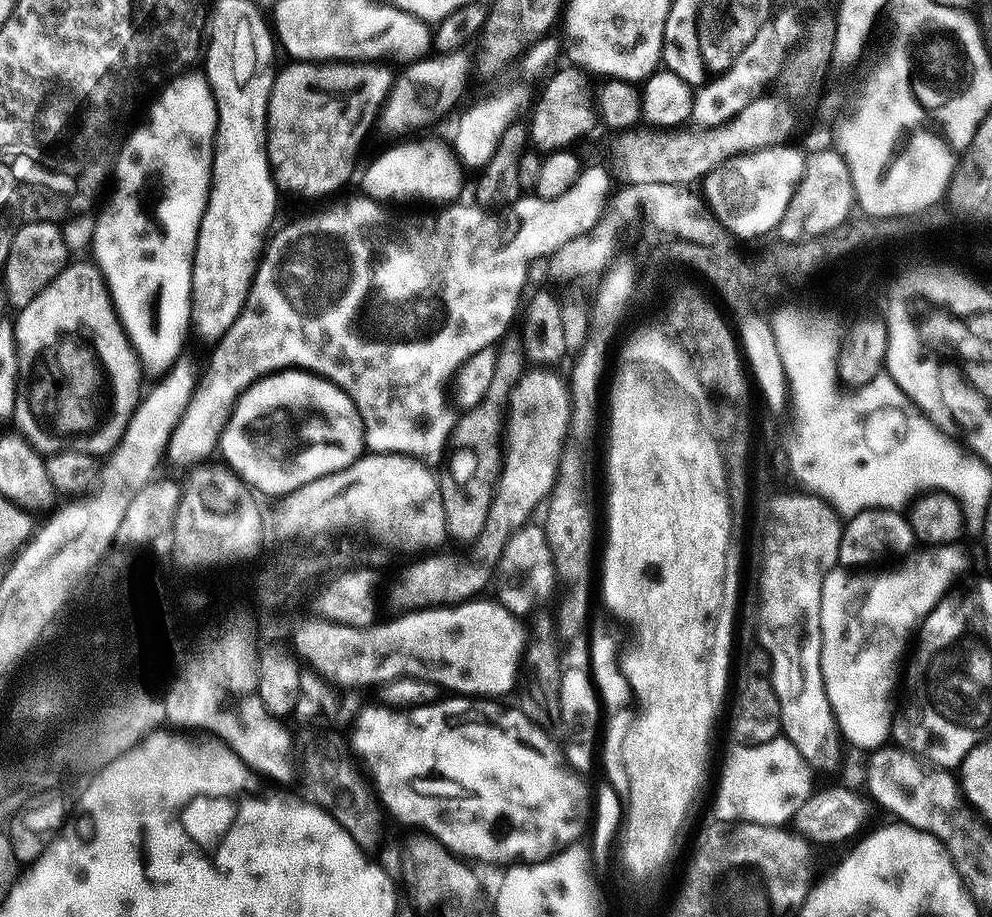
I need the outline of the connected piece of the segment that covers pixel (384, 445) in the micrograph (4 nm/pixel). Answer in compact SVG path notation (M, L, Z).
M357 194L357 196L352 196L349 200L340 200L337 204L332 204L329 208L324 208L321 212L312 212L309 216L304 216L301 220L296 220L293 224L288 224L280 233L273 235L271 239L267 241L266 247L260 257L260 264L256 268L256 277L252 283L252 288L248 291L248 297L244 303L244 308L238 314L238 318L234 322L234 326L230 326L230 330L226 330L226 334L220 339L215 341L214 347L216 348L212 352L212 357L208 360L208 365L202 368L202 375L199 377L196 389L192 391L192 397L190 402L186 406L184 411L184 417L180 419L176 424L176 429L172 431L172 436L168 439L168 451L166 453L167 459L173 460L176 464L188 464L187 466L199 465L206 456L210 455L211 452L215 453L217 451L220 435L224 433L225 426L228 425L228 420L232 416L232 412L236 408L236 403L240 395L247 390L254 382L258 382L264 376L271 376L272 373L281 370L303 370L306 372L315 372L317 376L324 377L332 384L337 384L341 390L347 394L352 401L356 403L357 408L360 409L361 413L367 419L364 421L364 437L366 439L366 444L372 452L398 452L405 454L407 456L417 457L425 462L433 462L440 456L440 451L442 453L445 451L446 445L449 443L452 429L454 427L454 415L452 416L453 409L450 407L448 409L448 404L444 401L444 380L448 381L455 375L456 369L460 365L464 364L465 361L469 360L474 354L478 354L478 350L483 348L491 348L497 342L503 341L505 339L508 326L512 322L512 318L516 314L516 307L520 304L520 295L524 292L524 283L530 279L530 272L524 269L524 260L533 260L535 257L532 252L536 252L536 244L532 244L532 216L516 216L516 224L512 224L512 232L504 232L500 236L496 236L496 227L501 224L501 221L497 217L492 217L491 211L485 210L483 207L477 206L475 203L464 204L465 202L456 202L451 206L444 206L439 209L440 212L437 216L395 216L392 212L387 212L385 205L379 200L372 200L369 196L363 194Z

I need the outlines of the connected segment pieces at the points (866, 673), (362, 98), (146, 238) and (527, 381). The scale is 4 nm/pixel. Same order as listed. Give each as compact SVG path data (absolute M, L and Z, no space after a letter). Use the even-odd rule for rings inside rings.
M955 543L921 547L921 552L905 555L897 568L884 570L884 580L872 580L872 570L845 570L840 566L826 574L821 590L822 678L839 735L844 735L854 747L875 750L889 743L894 719L892 691L895 688L897 691L902 676L902 665L910 648L908 635L911 637L919 629L923 620L953 591L952 583L967 570L968 560L958 547Z
M288 62L284 69L275 73L270 102L268 103L268 164L272 167L272 181L276 183L281 193L289 192L292 196L328 196L336 192L352 176L356 168L356 155L360 152L360 143L368 136L368 131L373 131L377 123L384 100L392 89L394 72L391 67L380 62Z
M188 70L183 74L176 74L171 77L159 89L156 101L148 108L148 121L141 128L136 128L132 133L127 133L126 139L119 145L114 156L114 180L116 185L112 188L112 197L108 200L108 205L96 217L96 229L90 247L94 257L94 263L104 275L104 282L108 285L108 293L112 296L112 304L116 307L116 312L120 316L120 324L124 327L124 333L128 336L129 342L136 349L136 354L140 358L140 363L145 369L152 372L167 373L168 369L181 359L184 348L184 339L190 336L190 325L192 323L192 259L196 249L196 239L198 230L202 222L202 214L208 205L208 191L212 189L212 150L216 138L216 100L212 96L212 87L208 84L207 75L200 76L196 70Z
M532 370L536 372L528 372L524 377L519 381L518 379L515 381L513 388L510 393L510 415L506 420L506 447L502 452L502 467L500 470L500 481L496 483L496 492L492 495L492 501L490 502L490 506L488 507L488 513L486 514L486 518L484 519L484 528L483 530L476 535L476 539L471 541L470 548L472 548L472 552L470 551L470 559L474 562L474 570L478 570L479 572L488 574L491 573L491 568L495 569L497 565L499 565L500 558L504 552L504 548L507 546L507 542L511 535L523 527L525 524L529 523L533 519L532 511L535 510L536 507L543 505L545 501L547 501L553 484L556 483L556 472L560 469L560 458L564 454L564 445L570 435L570 413L569 413L569 385L559 380L558 377L555 376L555 371L552 370ZM548 399L552 399L554 403L556 403L556 408L548 408Z

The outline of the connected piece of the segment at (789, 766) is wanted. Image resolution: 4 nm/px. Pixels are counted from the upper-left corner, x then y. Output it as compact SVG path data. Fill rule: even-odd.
M783 734L775 736L770 742L761 744L745 744L733 747L724 769L720 772L720 789L716 792L715 819L722 824L758 824L761 826L784 826L786 822L794 821L798 810L814 793L812 786L812 765L806 763L802 754L793 746Z

